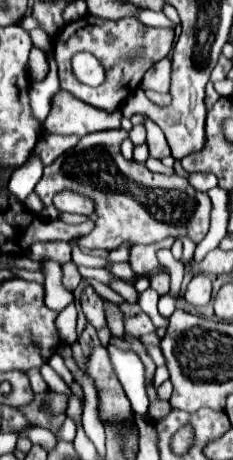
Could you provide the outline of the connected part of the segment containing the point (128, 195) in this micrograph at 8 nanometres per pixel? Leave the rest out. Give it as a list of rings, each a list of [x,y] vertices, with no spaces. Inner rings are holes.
[[[124,129],[84,135],[74,149],[44,167],[44,175],[34,191],[46,207],[52,205],[52,197],[62,189],[76,189],[96,201],[96,227],[92,233],[74,241],[80,249],[112,251],[124,241],[150,245],[166,237],[190,237],[194,243],[200,243],[210,227],[210,197],[192,189],[176,173],[152,173],[144,163],[124,159],[120,143],[126,137],[128,133]]]

